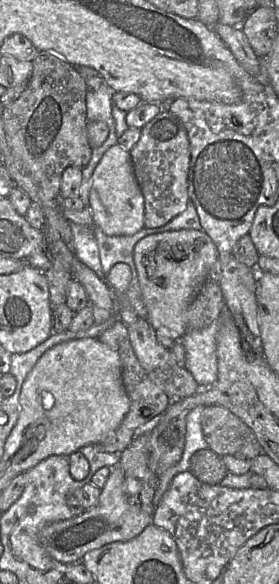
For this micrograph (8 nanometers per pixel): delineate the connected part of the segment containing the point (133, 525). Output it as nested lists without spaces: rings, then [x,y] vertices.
[[[117,463],[109,468],[109,476],[96,506],[68,520],[48,523],[39,532],[39,543],[55,560],[64,564],[81,562],[88,551],[108,543],[130,540],[151,524],[151,513],[132,511],[125,495],[125,476],[121,465]]]

